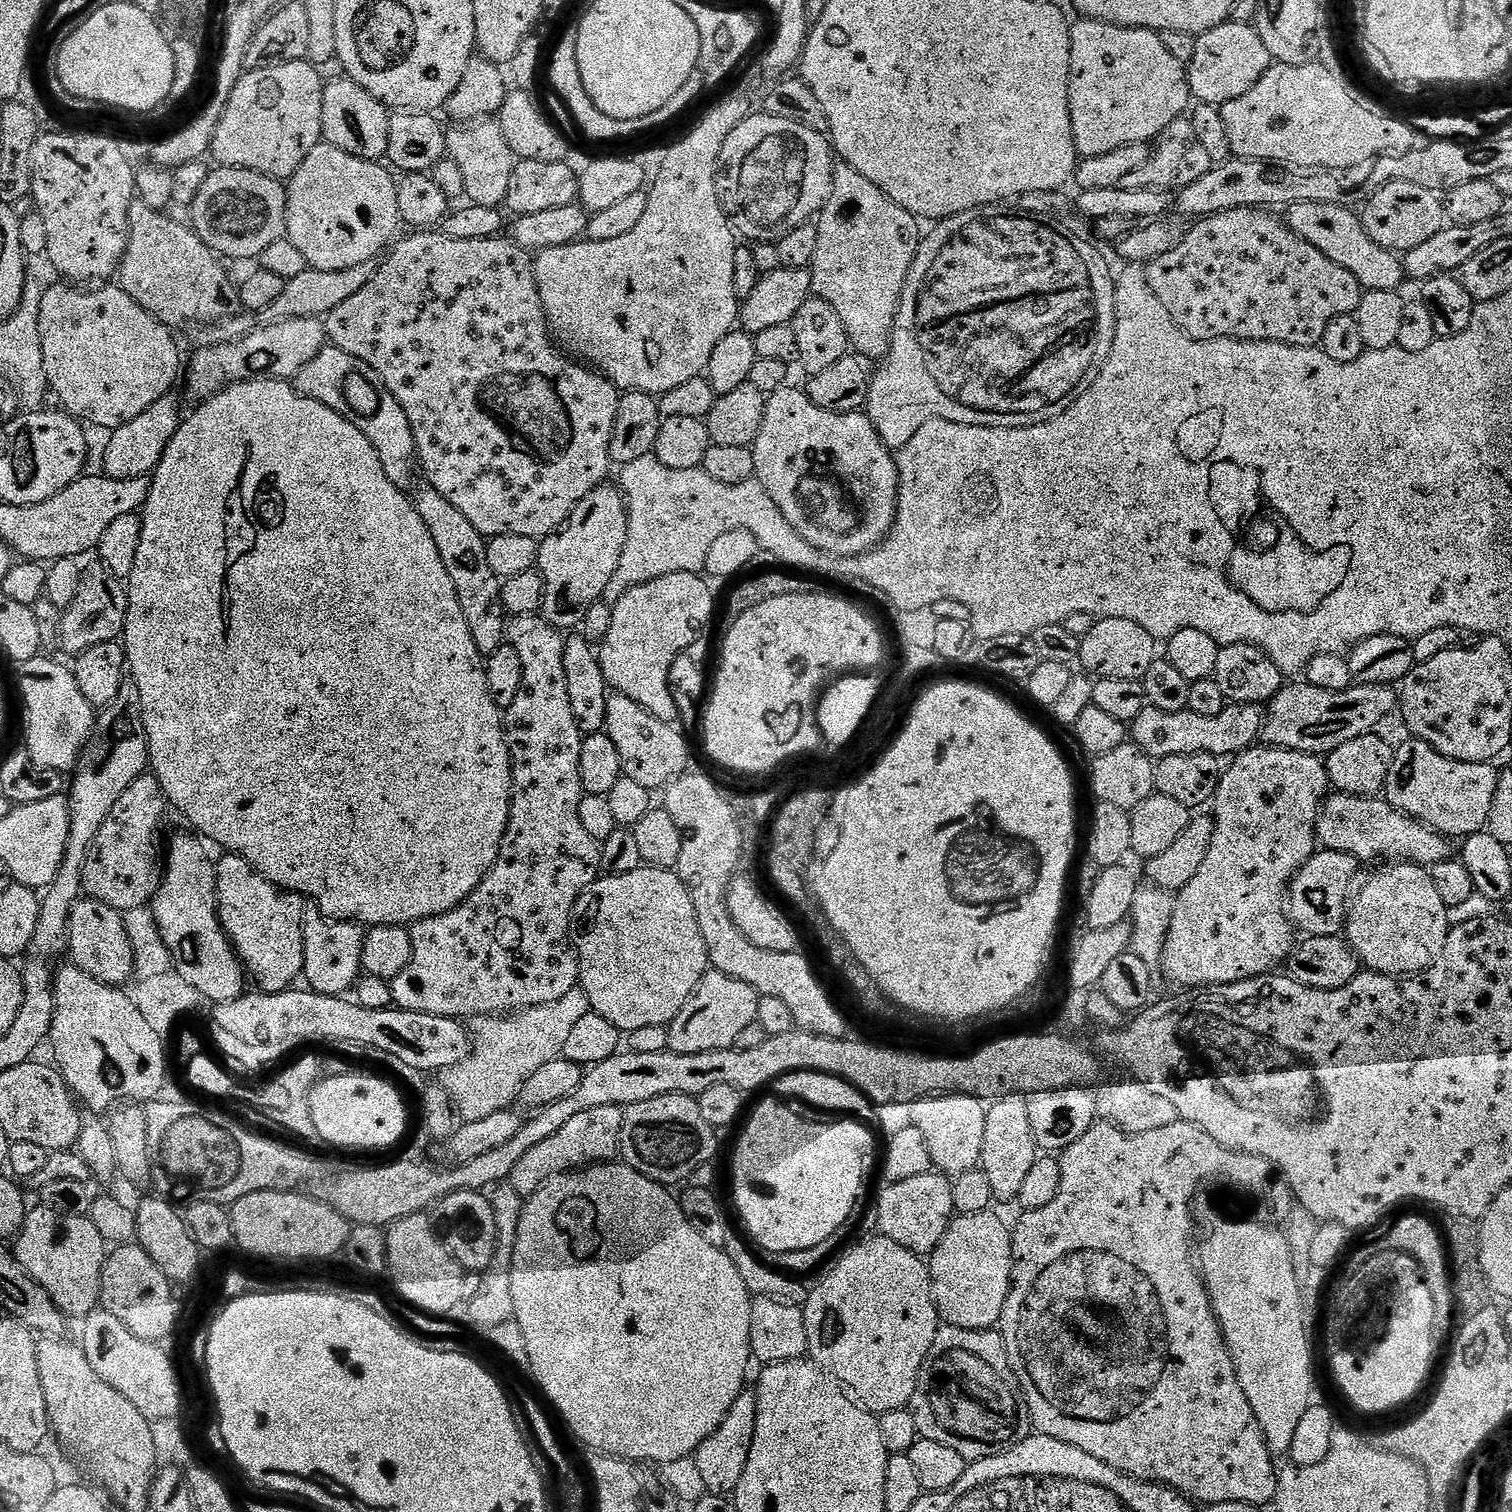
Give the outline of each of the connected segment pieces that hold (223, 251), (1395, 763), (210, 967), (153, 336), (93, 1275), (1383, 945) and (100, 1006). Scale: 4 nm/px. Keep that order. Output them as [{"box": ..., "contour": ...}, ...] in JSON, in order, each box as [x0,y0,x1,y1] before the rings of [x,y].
[{"box":[191,167,288,260],"contour":[[[213,167],[191,209],[196,236],[217,256],[228,260],[257,259],[270,242],[285,239],[288,231],[287,187],[277,177],[263,176],[249,168]]]},{"box":[1386,738,1500,838],"contour":[[[1408,738],[1401,748],[1395,749],[1386,785],[1386,799],[1405,816],[1411,816],[1413,820],[1427,824],[1429,828],[1449,838],[1467,838],[1476,832],[1485,831],[1490,818],[1490,806],[1494,802],[1494,790],[1498,790],[1500,781],[1500,772],[1496,766],[1492,762],[1475,764],[1470,760],[1451,760],[1426,741]]]},{"box":[150,835,246,1005],"contour":[[[195,835],[192,836],[173,838],[166,855],[164,879],[152,897],[150,907],[158,922],[162,942],[166,942],[168,953],[172,955],[175,975],[180,975],[192,987],[189,989],[205,1001],[212,1000],[213,1005],[226,1004],[245,995],[246,969],[220,924],[213,857],[208,857],[207,850],[203,848],[205,845]]]},{"box":[39,282,182,430],"contour":[[[59,282],[53,285],[42,300],[42,310],[39,311],[39,333],[42,340],[42,357],[46,366],[46,378],[51,395],[56,395],[60,399],[59,407],[68,415],[76,417],[77,420],[85,425],[93,424],[96,428],[108,428],[107,430],[115,430],[126,426],[126,422],[134,422],[134,418],[138,418],[138,414],[143,414],[146,410],[150,410],[150,406],[154,406],[154,402],[158,402],[158,398],[169,395],[173,391],[172,388],[176,384],[176,379],[181,379],[182,364],[180,368],[180,348],[176,345],[173,329],[167,324],[161,324],[159,320],[155,320],[145,308],[138,306],[138,302],[134,302],[134,298],[130,298],[130,294],[126,294],[123,288],[113,286],[113,288],[104,288],[108,286],[96,286],[93,292],[83,292],[83,287],[73,286],[68,282]]]},{"box":[14,1206,106,1322],"contour":[[[43,1206],[33,1207],[14,1240],[17,1264],[50,1294],[54,1306],[77,1322],[97,1311],[101,1303],[100,1279],[104,1273],[106,1245],[94,1222],[87,1216],[71,1216]]]},{"box":[1346,862,1450,976],"contour":[[[1392,862],[1389,868],[1384,868],[1381,872],[1376,872],[1364,884],[1364,889],[1360,893],[1355,893],[1354,899],[1350,904],[1350,911],[1346,921],[1346,939],[1351,944],[1356,955],[1360,957],[1360,963],[1365,969],[1373,972],[1380,972],[1383,976],[1410,976],[1417,972],[1422,972],[1430,967],[1442,954],[1442,950],[1446,946],[1446,938],[1450,931],[1450,923],[1448,924],[1448,916],[1450,909],[1442,902],[1442,894],[1438,894],[1438,886],[1432,881],[1431,871],[1427,867],[1421,866],[1416,862]]]},{"box":[50,967,168,1114],"contour":[[[67,967],[55,973],[52,985],[56,1009],[50,1045],[56,1055],[58,1071],[68,1083],[73,1097],[87,1111],[97,1114],[111,1113],[121,1102],[151,1102],[157,1099],[163,1093],[160,1091],[164,1088],[164,1075],[168,1072],[168,1060],[164,1057],[165,1041],[153,1029],[151,1022],[142,1018],[129,993],[111,984],[98,982],[80,968]]]}]

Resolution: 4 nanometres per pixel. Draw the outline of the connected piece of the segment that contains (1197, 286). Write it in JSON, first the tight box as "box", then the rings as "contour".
{"box":[1146,208,1362,348],"contour":[[[1252,208],[1252,214],[1258,214],[1258,218],[1252,220],[1252,216],[1246,214],[1242,220],[1242,232],[1238,232],[1240,230],[1240,216],[1238,216],[1238,210],[1232,210],[1234,226],[1232,226],[1230,234],[1226,230],[1226,213],[1224,212],[1215,212],[1213,216],[1197,219],[1193,223],[1196,225],[1189,230],[1185,240],[1183,237],[1175,248],[1162,254],[1156,260],[1148,261],[1146,265],[1148,285],[1153,288],[1158,299],[1166,306],[1166,310],[1172,315],[1172,321],[1194,340],[1269,340],[1270,342],[1302,346],[1303,348],[1317,347],[1322,334],[1326,334],[1326,326],[1330,326],[1330,322],[1334,322],[1334,318],[1350,316],[1355,313],[1362,295],[1358,278],[1354,278],[1354,274],[1350,274],[1350,270],[1338,266],[1338,262],[1330,262],[1330,258],[1326,258],[1326,254],[1322,254],[1322,250],[1311,248],[1305,240],[1295,236],[1281,217],[1279,220],[1278,217],[1272,216],[1276,214],[1262,208]]]}

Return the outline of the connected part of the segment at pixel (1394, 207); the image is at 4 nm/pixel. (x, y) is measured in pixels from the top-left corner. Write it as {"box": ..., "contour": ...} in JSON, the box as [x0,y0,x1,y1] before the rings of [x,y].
{"box":[1362,182,1446,254],"contour":[[[1394,182],[1375,193],[1376,197],[1362,211],[1364,229],[1384,248],[1391,248],[1397,254],[1409,252],[1414,246],[1422,246],[1422,242],[1434,238],[1446,224],[1446,208],[1441,197],[1430,190],[1422,190],[1422,186],[1414,186],[1410,182]]]}

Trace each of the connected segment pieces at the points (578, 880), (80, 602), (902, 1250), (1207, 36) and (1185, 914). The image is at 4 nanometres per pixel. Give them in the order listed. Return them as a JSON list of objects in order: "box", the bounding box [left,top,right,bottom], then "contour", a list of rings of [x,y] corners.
[{"box":[390,615,601,1018],"contour":[[[543,615],[513,616],[506,624],[506,643],[518,650],[518,658],[522,658],[522,690],[518,698],[506,710],[506,735],[508,749],[512,759],[512,813],[508,819],[508,829],[500,847],[498,858],[494,866],[484,876],[484,881],[465,898],[457,908],[441,916],[431,916],[411,925],[412,945],[414,954],[410,958],[410,966],[398,974],[398,978],[390,981],[392,985],[392,1003],[397,1008],[438,1014],[439,1016],[455,1016],[465,1018],[496,1018],[501,1014],[515,1014],[523,1012],[525,1008],[546,1006],[566,998],[573,992],[580,982],[580,957],[571,947],[556,948],[564,939],[569,939],[570,929],[574,924],[574,913],[580,896],[601,875],[600,844],[586,834],[582,826],[582,818],[578,818],[580,797],[585,795],[584,787],[580,784],[580,751],[582,750],[582,733],[578,722],[574,718],[574,710],[570,710],[570,689],[566,684],[566,666],[564,665],[564,641],[561,629],[554,627]]]},{"box":[60,566,128,654],"contour":[[[95,566],[83,569],[78,598],[63,613],[60,620],[60,644],[71,654],[79,654],[98,646],[102,642],[117,639],[123,633],[128,613],[128,590],[117,577],[111,576],[107,568]]]},{"box":[802,1234,942,1414],"contour":[[[873,1234],[869,1240],[854,1245],[846,1252],[831,1265],[832,1273],[816,1289],[813,1287],[809,1291],[808,1300],[802,1305],[808,1356],[840,1381],[869,1412],[883,1414],[890,1410],[908,1408],[916,1392],[916,1383],[920,1381],[920,1371],[930,1346],[936,1332],[942,1327],[936,1301],[932,1298],[929,1265],[921,1257],[906,1250],[906,1246],[898,1246],[898,1242],[890,1242],[890,1238],[879,1234]]]},{"box":[1186,22,1273,106],"contour":[[[1225,22],[1195,37],[1196,49],[1192,52],[1192,61],[1187,61],[1186,71],[1189,93],[1199,103],[1223,106],[1246,94],[1246,90],[1260,81],[1273,59],[1270,50],[1266,50],[1266,42],[1262,42],[1260,32],[1254,29],[1252,24]]]},{"box":[1162,746,1330,990],"contour":[[[1253,746],[1239,753],[1229,764],[1232,765],[1229,768],[1227,765],[1223,769],[1220,785],[1216,787],[1214,797],[1216,812],[1214,811],[1210,850],[1206,850],[1206,862],[1202,862],[1202,867],[1198,870],[1198,874],[1194,874],[1194,878],[1190,878],[1188,885],[1180,889],[1175,897],[1168,940],[1164,943],[1164,951],[1162,953],[1165,970],[1178,983],[1184,984],[1180,986],[1187,986],[1192,990],[1209,984],[1233,984],[1239,980],[1253,980],[1256,976],[1269,975],[1273,970],[1279,969],[1276,967],[1283,960],[1285,963],[1291,957],[1292,949],[1297,943],[1298,936],[1294,931],[1293,921],[1286,911],[1286,897],[1290,892],[1292,877],[1318,850],[1316,819],[1320,817],[1321,807],[1330,792],[1325,761],[1319,755],[1311,752],[1298,752],[1293,748],[1278,748],[1275,746]]]}]

